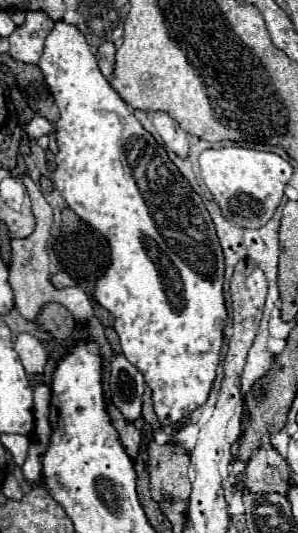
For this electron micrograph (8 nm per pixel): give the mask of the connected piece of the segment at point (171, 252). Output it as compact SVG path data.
M63 20L55 22L55 28L51 30L51 34L45 40L45 50L43 50L43 56L39 60L39 68L43 70L45 82L51 88L55 104L61 112L61 118L55 124L59 154L55 154L57 170L53 174L53 182L55 182L57 190L61 192L61 196L65 198L65 202L69 204L69 208L73 212L77 212L81 220L85 220L95 230L99 230L109 240L109 248L111 248L111 266L103 274L103 278L97 280L95 300L115 316L115 326L113 328L121 338L121 348L123 348L125 358L143 372L145 382L153 390L153 406L155 406L155 414L157 414L159 422L163 426L171 426L177 420L181 420L185 414L189 414L189 412L193 412L193 410L197 410L199 406L205 404L205 400L209 396L209 390L211 390L211 384L215 380L215 368L219 364L219 350L221 350L221 344L223 344L223 328L225 328L225 322L227 322L227 310L225 310L225 300L223 300L223 272L225 272L223 250L221 250L219 238L215 234L213 220L211 220L209 212L205 210L205 204L201 202L201 198L193 192L191 184L181 176L177 166L169 160L165 148L161 144L157 144L157 140L141 126L141 122L133 116L129 106L121 100L121 96L111 88L111 84L99 72L95 54L89 50L87 40L83 38L83 34L75 26L65 24Z

